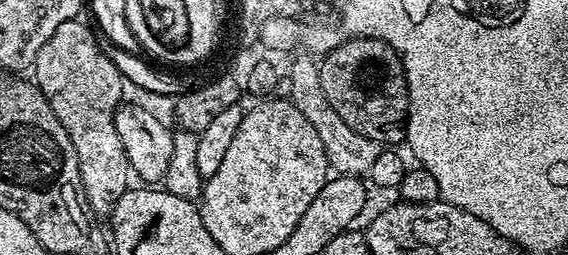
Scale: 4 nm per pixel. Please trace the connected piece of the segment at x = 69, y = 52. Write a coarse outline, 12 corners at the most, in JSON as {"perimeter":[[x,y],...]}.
{"perimeter":[[76,19],[40,46],[32,80],[106,218],[132,184],[114,125],[124,77]]}

